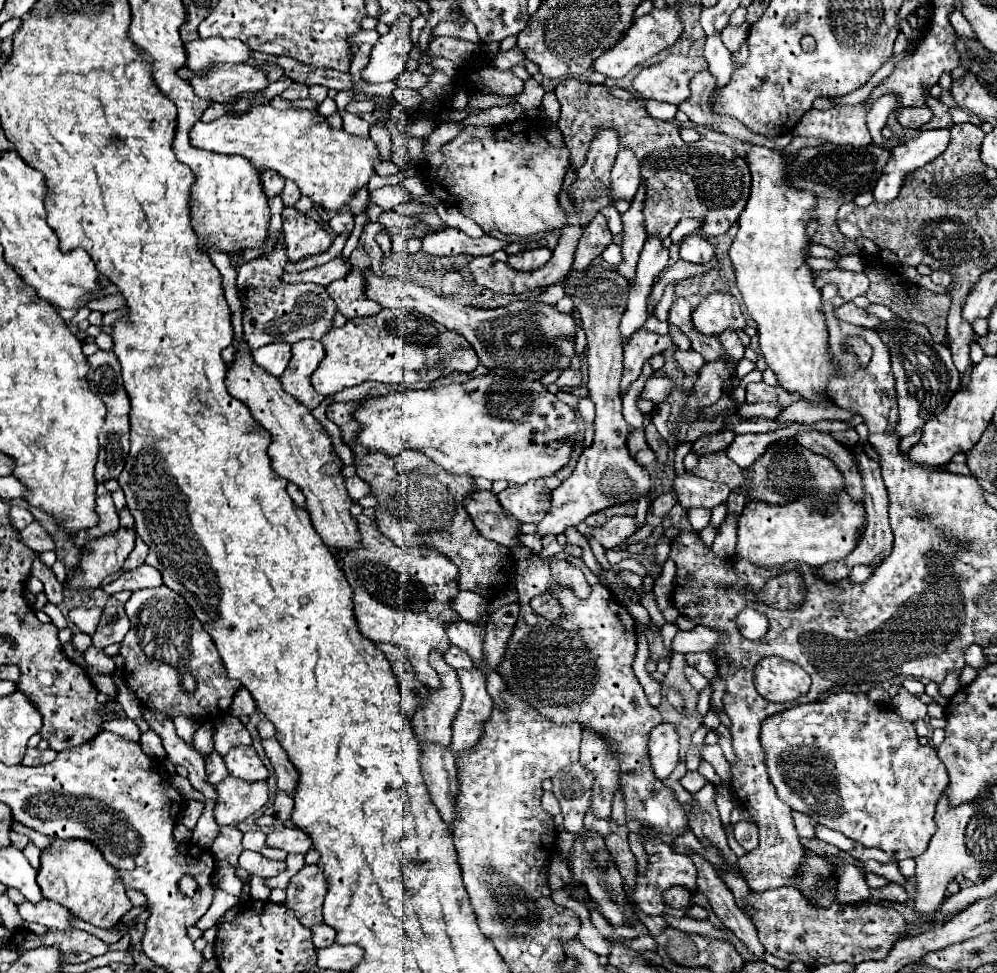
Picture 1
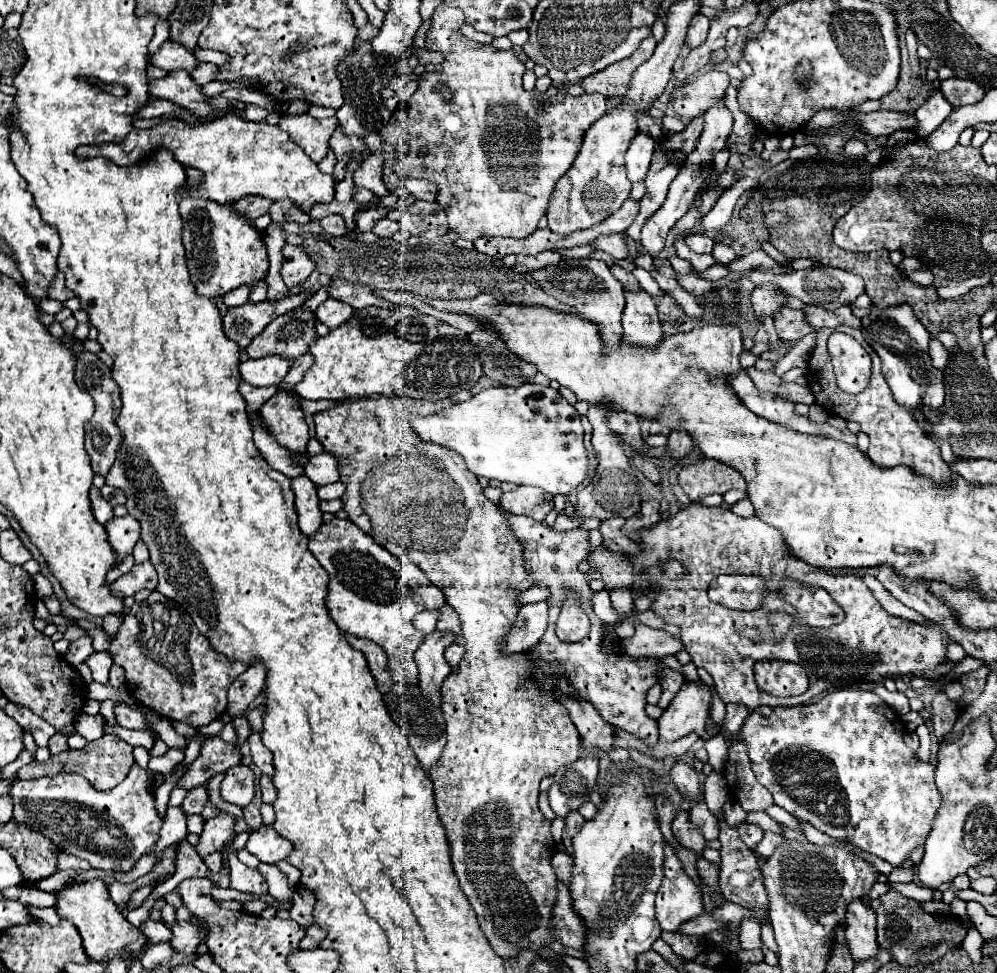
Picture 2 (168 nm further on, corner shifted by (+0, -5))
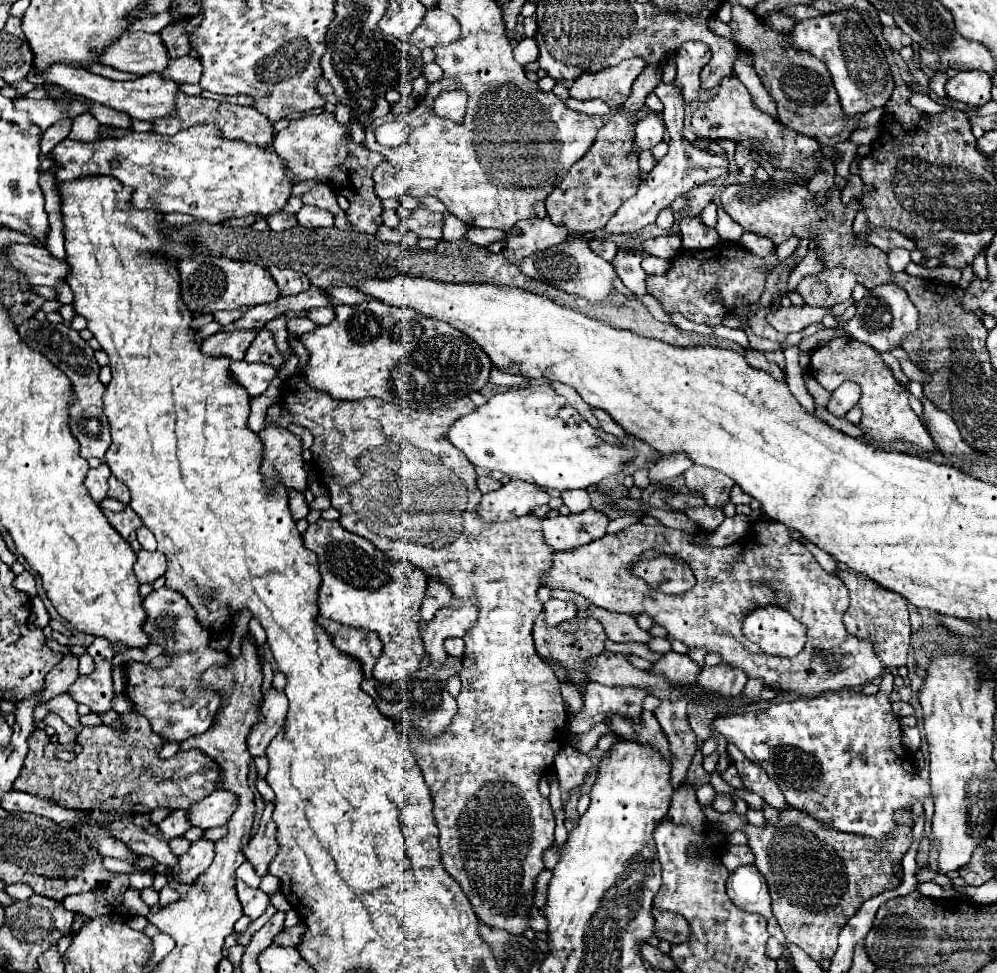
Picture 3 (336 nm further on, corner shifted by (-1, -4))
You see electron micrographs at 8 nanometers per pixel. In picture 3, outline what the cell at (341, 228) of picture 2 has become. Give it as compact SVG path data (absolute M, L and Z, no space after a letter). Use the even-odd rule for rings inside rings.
M303 205L297 213L297 221L305 227L333 227L335 217L329 211L323 211L313 205Z

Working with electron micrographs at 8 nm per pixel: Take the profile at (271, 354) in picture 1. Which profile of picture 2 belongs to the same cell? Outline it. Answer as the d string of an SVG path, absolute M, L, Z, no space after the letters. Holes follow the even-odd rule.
M266 356L258 360L248 358L240 364L240 374L252 386L276 386L282 382L288 368L290 360L282 356Z

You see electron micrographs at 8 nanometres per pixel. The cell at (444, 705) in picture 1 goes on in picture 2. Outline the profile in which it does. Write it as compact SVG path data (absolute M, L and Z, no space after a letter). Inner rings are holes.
M434 630L424 638L420 648L416 650L414 658L420 670L420 690L424 694L424 700L432 704L434 708L440 708L442 704L442 682L452 671L452 668L444 662L444 650L452 644L452 638L448 634L440 634Z

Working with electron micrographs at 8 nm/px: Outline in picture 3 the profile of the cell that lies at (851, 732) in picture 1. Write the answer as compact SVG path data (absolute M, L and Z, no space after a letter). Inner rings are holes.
M885 673L877 695L857 691L821 693L789 703L771 703L763 709L751 709L739 715L715 717L709 727L725 737L727 743L739 747L749 761L761 765L779 785L791 807L817 817L825 825L833 825L833 829L885 839L897 827L893 821L897 809L909 807L915 799L923 801L923 797L931 797L929 783L919 777L911 755L901 745L901 725L887 699L889 691L893 691L893 682L894 676Z

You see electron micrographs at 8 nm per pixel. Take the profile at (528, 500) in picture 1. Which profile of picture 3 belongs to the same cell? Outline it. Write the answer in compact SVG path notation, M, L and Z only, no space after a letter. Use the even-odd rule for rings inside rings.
M509 481L501 489L483 495L477 515L483 521L509 521L513 517L521 517L531 513L533 507L547 505L549 495L531 483L525 481Z

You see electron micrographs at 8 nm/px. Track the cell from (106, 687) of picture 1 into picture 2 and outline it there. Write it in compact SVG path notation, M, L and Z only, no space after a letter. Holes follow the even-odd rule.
M80 714L76 720L76 732L80 732L86 740L96 740L104 734L106 718L102 714Z

